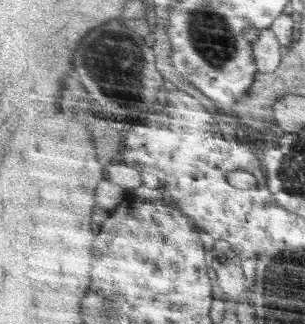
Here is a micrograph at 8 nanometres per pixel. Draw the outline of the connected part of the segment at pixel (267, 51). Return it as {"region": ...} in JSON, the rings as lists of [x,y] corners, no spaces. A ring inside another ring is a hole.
{"region":[[[272,28],[261,30],[253,46],[260,73],[272,73],[281,66],[284,49],[281,39]]]}

